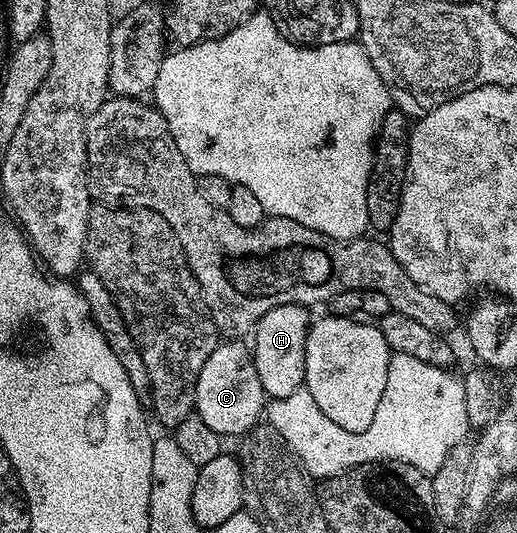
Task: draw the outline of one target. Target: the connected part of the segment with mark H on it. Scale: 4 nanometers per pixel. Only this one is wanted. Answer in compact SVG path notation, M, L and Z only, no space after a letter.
M303 305L271 307L271 311L267 311L267 315L263 315L254 327L251 350L266 398L286 397L304 386L307 335L311 324L309 313L310 310Z

